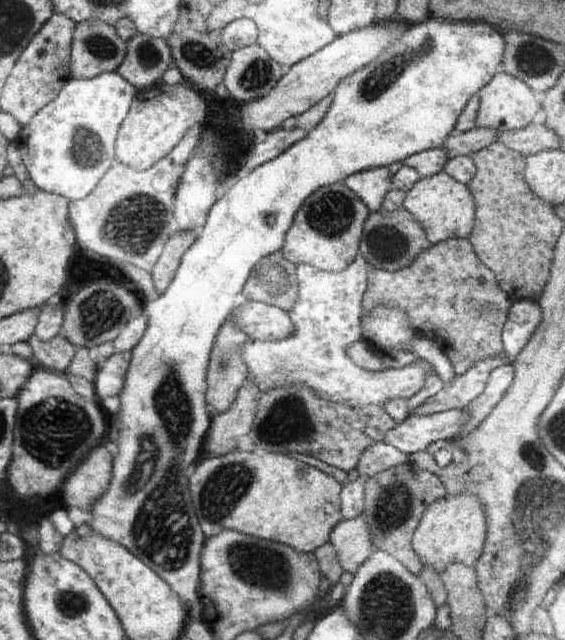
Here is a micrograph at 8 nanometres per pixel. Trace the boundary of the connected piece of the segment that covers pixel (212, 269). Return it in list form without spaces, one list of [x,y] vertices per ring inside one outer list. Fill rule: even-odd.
[[[429,16],[426,20],[418,23],[408,31],[396,44],[389,46],[385,51],[382,51],[374,60],[370,61],[366,67],[362,67],[354,71],[353,75],[344,77],[336,85],[332,92],[333,101],[324,118],[315,126],[309,133],[300,139],[296,144],[293,144],[288,150],[285,150],[278,158],[264,163],[256,170],[250,171],[243,176],[235,176],[232,182],[236,182],[232,188],[228,189],[222,198],[218,199],[214,206],[210,209],[205,225],[200,228],[197,239],[194,244],[182,255],[179,267],[172,282],[168,285],[166,292],[154,300],[148,302],[144,306],[146,314],[148,314],[148,328],[144,332],[144,336],[137,342],[137,345],[131,350],[131,361],[129,362],[128,370],[125,374],[122,390],[119,392],[120,406],[115,417],[119,423],[119,436],[115,440],[118,454],[112,459],[112,478],[110,479],[107,491],[91,504],[89,510],[92,520],[87,522],[87,525],[101,537],[107,538],[116,544],[122,545],[126,550],[129,550],[136,558],[139,558],[148,568],[151,568],[160,578],[163,578],[170,588],[181,598],[182,602],[187,606],[191,617],[199,620],[204,624],[204,611],[199,600],[200,587],[200,552],[202,552],[202,530],[198,524],[198,518],[194,514],[194,506],[192,506],[192,498],[190,498],[189,489],[189,474],[191,470],[198,464],[201,457],[204,455],[202,450],[206,432],[211,425],[211,416],[206,411],[206,391],[207,391],[207,370],[209,356],[214,341],[223,322],[232,314],[236,308],[236,296],[243,292],[244,285],[250,276],[255,264],[265,256],[278,252],[284,246],[285,236],[288,229],[292,226],[295,219],[295,214],[300,206],[312,193],[315,193],[319,188],[334,184],[342,183],[343,180],[354,173],[359,173],[361,170],[371,169],[374,167],[388,167],[393,162],[403,161],[405,158],[413,154],[424,152],[430,149],[442,149],[444,141],[447,137],[454,133],[455,124],[458,116],[468,101],[481,88],[484,88],[495,74],[503,70],[505,55],[505,42],[503,33],[491,24],[482,21],[452,21],[448,18],[436,18]]]

